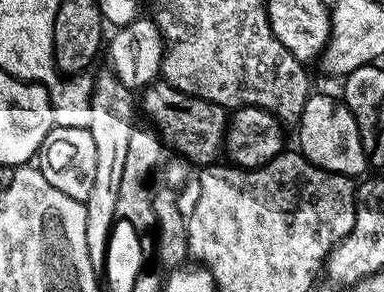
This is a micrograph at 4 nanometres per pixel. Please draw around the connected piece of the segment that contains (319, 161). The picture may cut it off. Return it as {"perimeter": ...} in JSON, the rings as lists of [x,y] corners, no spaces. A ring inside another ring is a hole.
{"perimeter":[[[312,93],[305,104],[305,112],[297,123],[299,130],[299,146],[304,158],[315,166],[334,174],[348,176],[362,175],[368,169],[367,157],[361,148],[361,136],[357,132],[357,124],[338,97],[330,98],[327,94]]]}

